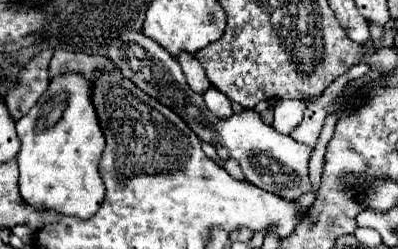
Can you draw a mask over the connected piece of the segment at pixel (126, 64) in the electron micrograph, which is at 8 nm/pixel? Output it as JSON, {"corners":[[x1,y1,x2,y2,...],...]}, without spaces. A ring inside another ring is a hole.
{"corners":[[127,30,123,36,115,38,111,46,107,46,107,56,113,60,113,64,119,68,119,72,129,78,135,86,139,86,145,94,153,96,167,108,171,108,177,116,185,120,185,124,207,144,217,144,221,148,227,148,229,158,235,160,245,180,251,184,269,190,273,194,279,194,281,198,293,200,311,190,309,178,307,178,307,164,311,156,311,148,305,144,299,144,291,136,279,134,273,126,265,124,261,120,261,114,253,108,245,108,239,114,233,114,229,118,219,118,203,102,203,96,193,92,191,86,185,80,185,74,177,62,175,56,171,56,163,46,155,44,151,38,147,38,143,32]]}

